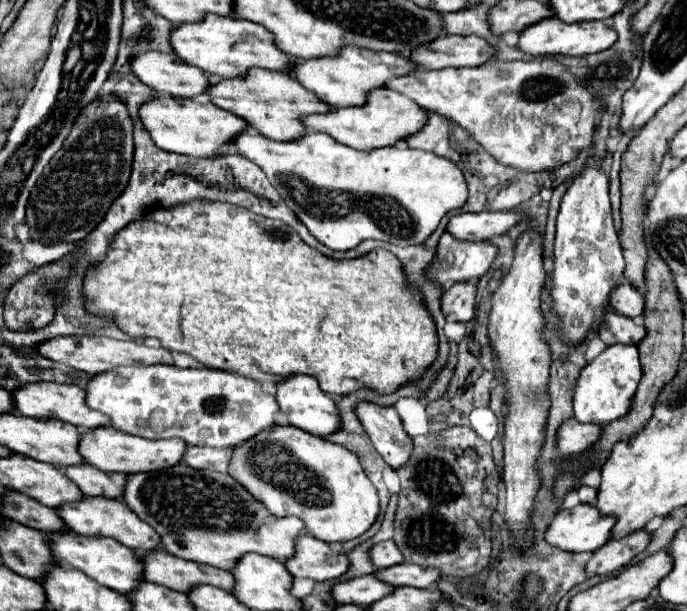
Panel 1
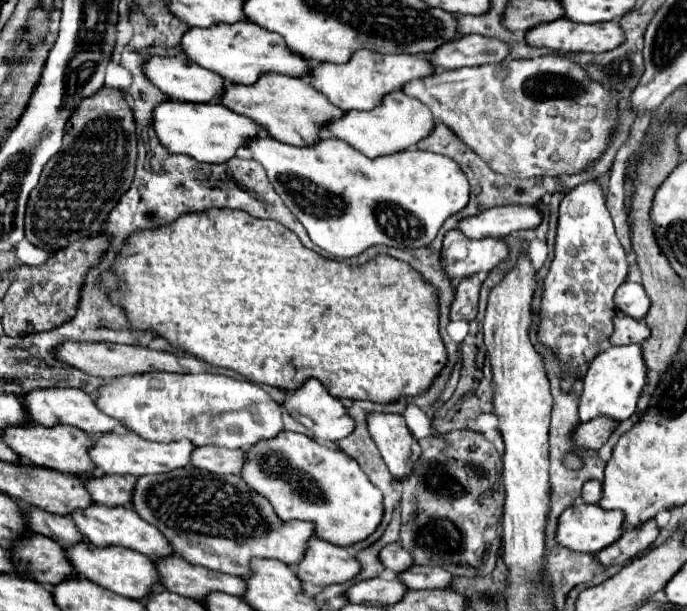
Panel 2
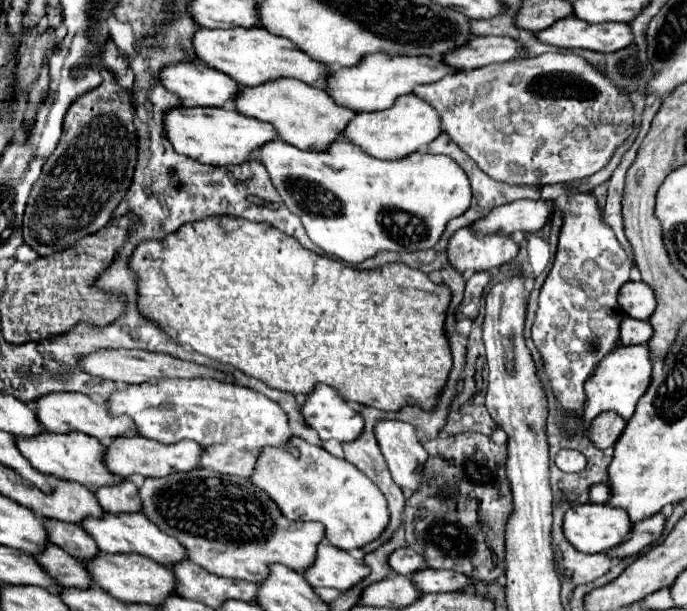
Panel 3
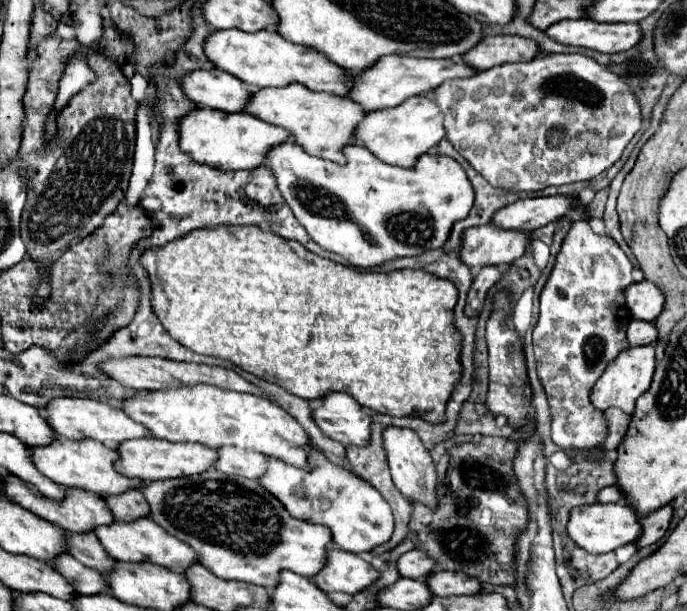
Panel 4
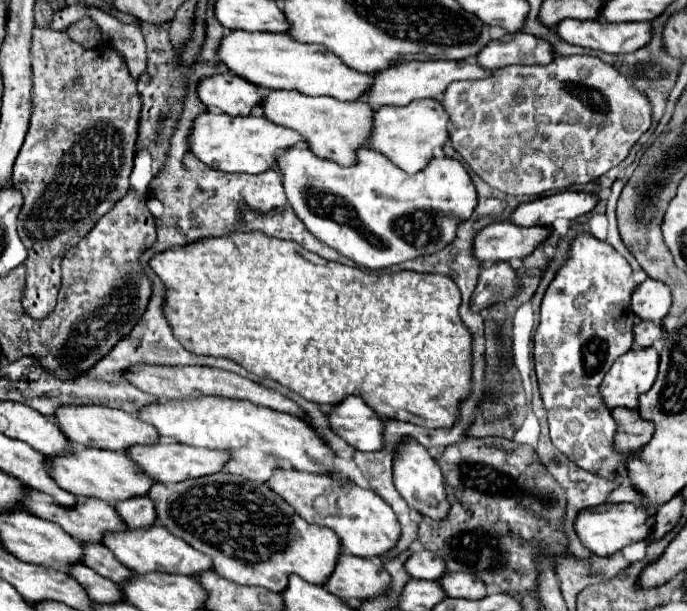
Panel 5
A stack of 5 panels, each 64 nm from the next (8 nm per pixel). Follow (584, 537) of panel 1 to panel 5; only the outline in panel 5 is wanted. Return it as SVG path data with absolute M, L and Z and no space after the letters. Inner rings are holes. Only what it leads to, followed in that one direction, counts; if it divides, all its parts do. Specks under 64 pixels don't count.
M600 504L600 508L584 508L578 512L574 520L574 530L580 542L598 556L610 556L622 550L628 544L638 540L646 540L650 534L648 518L656 512L656 508L644 508L636 504Z

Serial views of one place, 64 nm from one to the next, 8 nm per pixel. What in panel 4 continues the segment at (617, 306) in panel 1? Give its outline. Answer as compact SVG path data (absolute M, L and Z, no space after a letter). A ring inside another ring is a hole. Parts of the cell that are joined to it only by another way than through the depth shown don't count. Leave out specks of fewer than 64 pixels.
M642 280L638 284L630 284L624 290L626 298L626 308L630 310L632 318L638 320L654 320L664 306L664 296L662 292L648 280Z

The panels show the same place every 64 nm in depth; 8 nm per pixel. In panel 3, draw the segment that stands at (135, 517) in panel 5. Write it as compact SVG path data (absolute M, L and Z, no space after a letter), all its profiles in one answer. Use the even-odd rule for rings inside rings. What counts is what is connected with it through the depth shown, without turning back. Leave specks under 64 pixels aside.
M128 478L112 486L100 486L94 494L106 512L140 512L138 488Z

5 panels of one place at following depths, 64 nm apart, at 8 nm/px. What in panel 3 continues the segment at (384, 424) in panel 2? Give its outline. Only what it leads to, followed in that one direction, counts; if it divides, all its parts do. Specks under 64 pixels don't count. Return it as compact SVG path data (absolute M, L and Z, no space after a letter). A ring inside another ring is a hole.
M378 420L374 436L394 482L406 494L412 494L420 484L420 468L428 458L412 424L402 420Z

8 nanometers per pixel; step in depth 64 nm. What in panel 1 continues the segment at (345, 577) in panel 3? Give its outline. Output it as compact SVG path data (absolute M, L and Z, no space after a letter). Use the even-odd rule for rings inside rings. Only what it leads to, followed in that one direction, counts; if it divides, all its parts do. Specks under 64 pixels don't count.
M302 534L296 538L294 556L290 556L284 566L292 576L324 582L336 580L340 574L344 574L348 570L348 558L344 554L332 552L326 542Z

